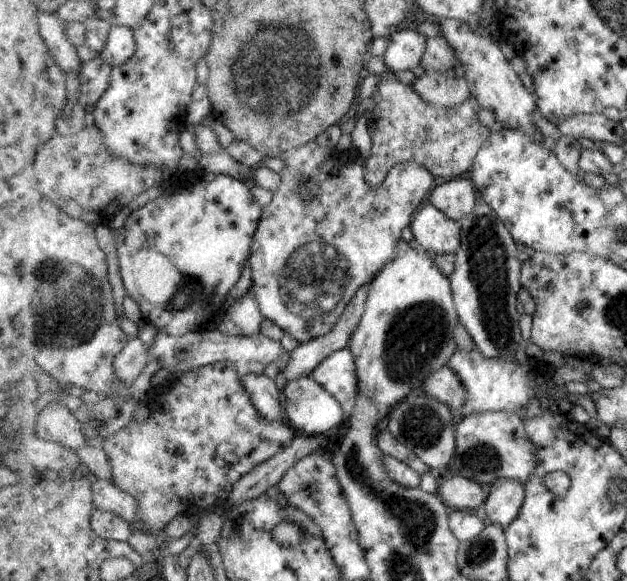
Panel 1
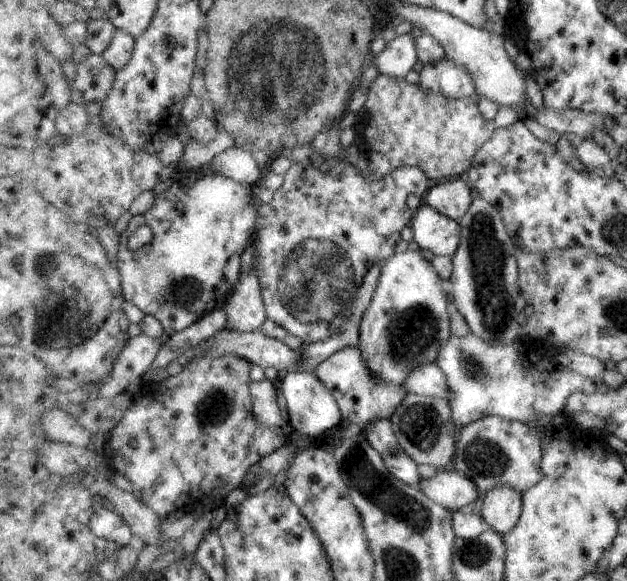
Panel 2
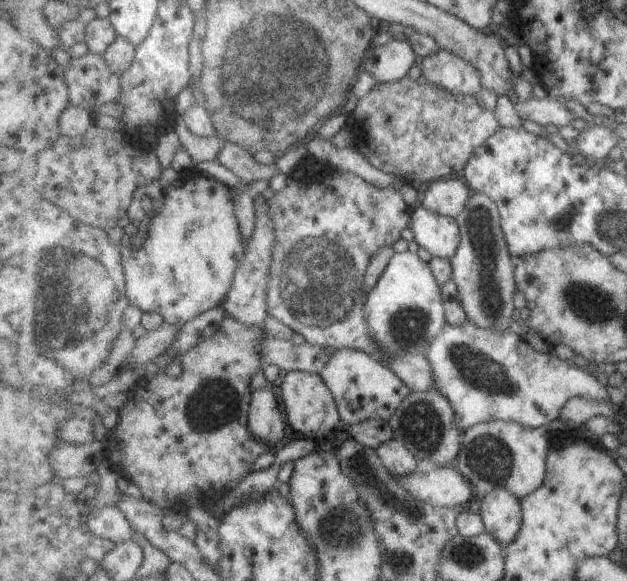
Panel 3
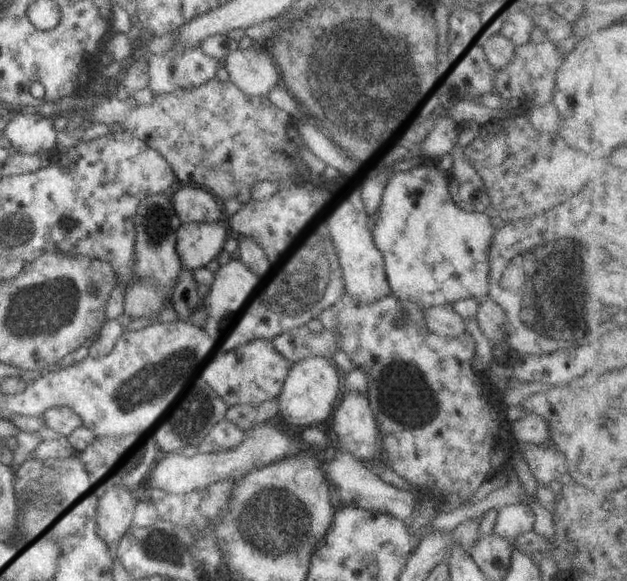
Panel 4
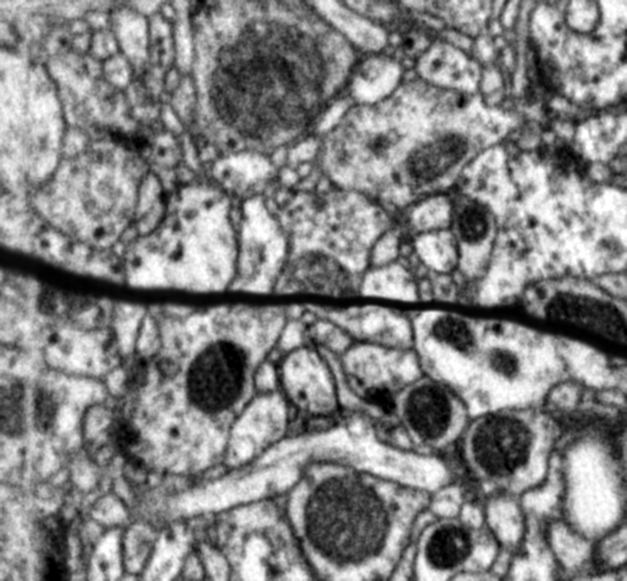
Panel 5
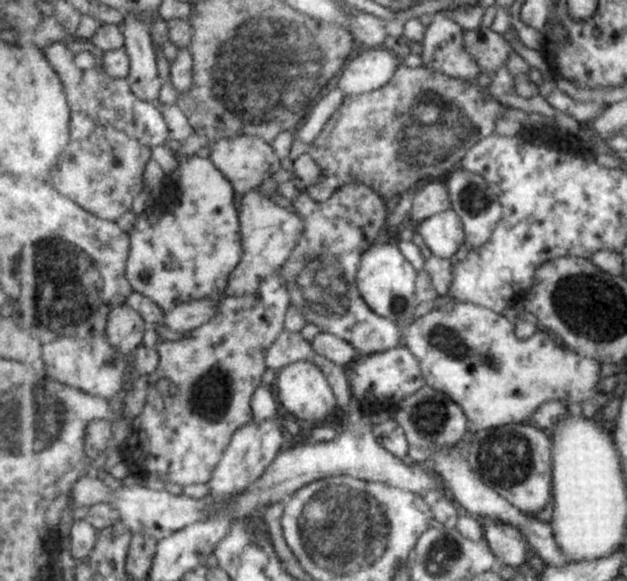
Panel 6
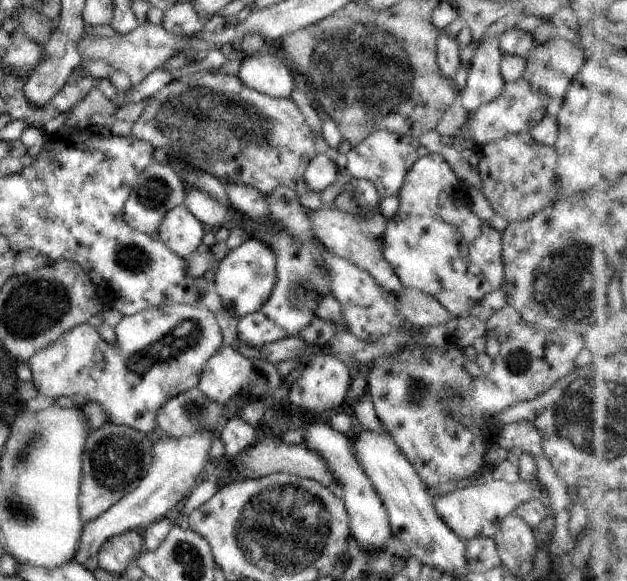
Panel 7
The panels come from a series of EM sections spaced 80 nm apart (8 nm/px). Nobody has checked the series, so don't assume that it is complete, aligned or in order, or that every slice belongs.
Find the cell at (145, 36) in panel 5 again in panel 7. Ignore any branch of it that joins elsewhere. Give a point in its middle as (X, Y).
(484, 83)

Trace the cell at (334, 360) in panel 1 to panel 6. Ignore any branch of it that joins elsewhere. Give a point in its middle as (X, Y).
(386, 378)

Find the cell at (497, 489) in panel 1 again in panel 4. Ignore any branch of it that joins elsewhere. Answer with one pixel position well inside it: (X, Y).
(115, 509)

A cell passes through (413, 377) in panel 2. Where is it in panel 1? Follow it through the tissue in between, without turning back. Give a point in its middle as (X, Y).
(444, 384)

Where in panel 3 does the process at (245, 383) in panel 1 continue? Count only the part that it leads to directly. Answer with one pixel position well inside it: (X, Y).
(266, 423)

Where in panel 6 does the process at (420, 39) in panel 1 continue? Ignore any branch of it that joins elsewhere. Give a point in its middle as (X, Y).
(374, 66)

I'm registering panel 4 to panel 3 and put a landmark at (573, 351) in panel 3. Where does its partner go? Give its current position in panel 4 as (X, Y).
(61, 358)

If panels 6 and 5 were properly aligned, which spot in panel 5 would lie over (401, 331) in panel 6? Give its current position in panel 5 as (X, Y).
(403, 319)

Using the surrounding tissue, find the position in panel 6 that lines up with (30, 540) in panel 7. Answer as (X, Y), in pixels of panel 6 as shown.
(596, 540)

